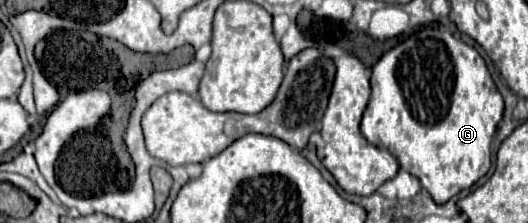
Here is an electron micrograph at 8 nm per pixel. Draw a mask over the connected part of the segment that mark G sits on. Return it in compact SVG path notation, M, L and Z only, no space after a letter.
M422 29L382 55L372 67L370 87L372 95L360 123L362 135L368 143L388 149L438 205L488 173L490 143L504 101L474 47L448 31Z

